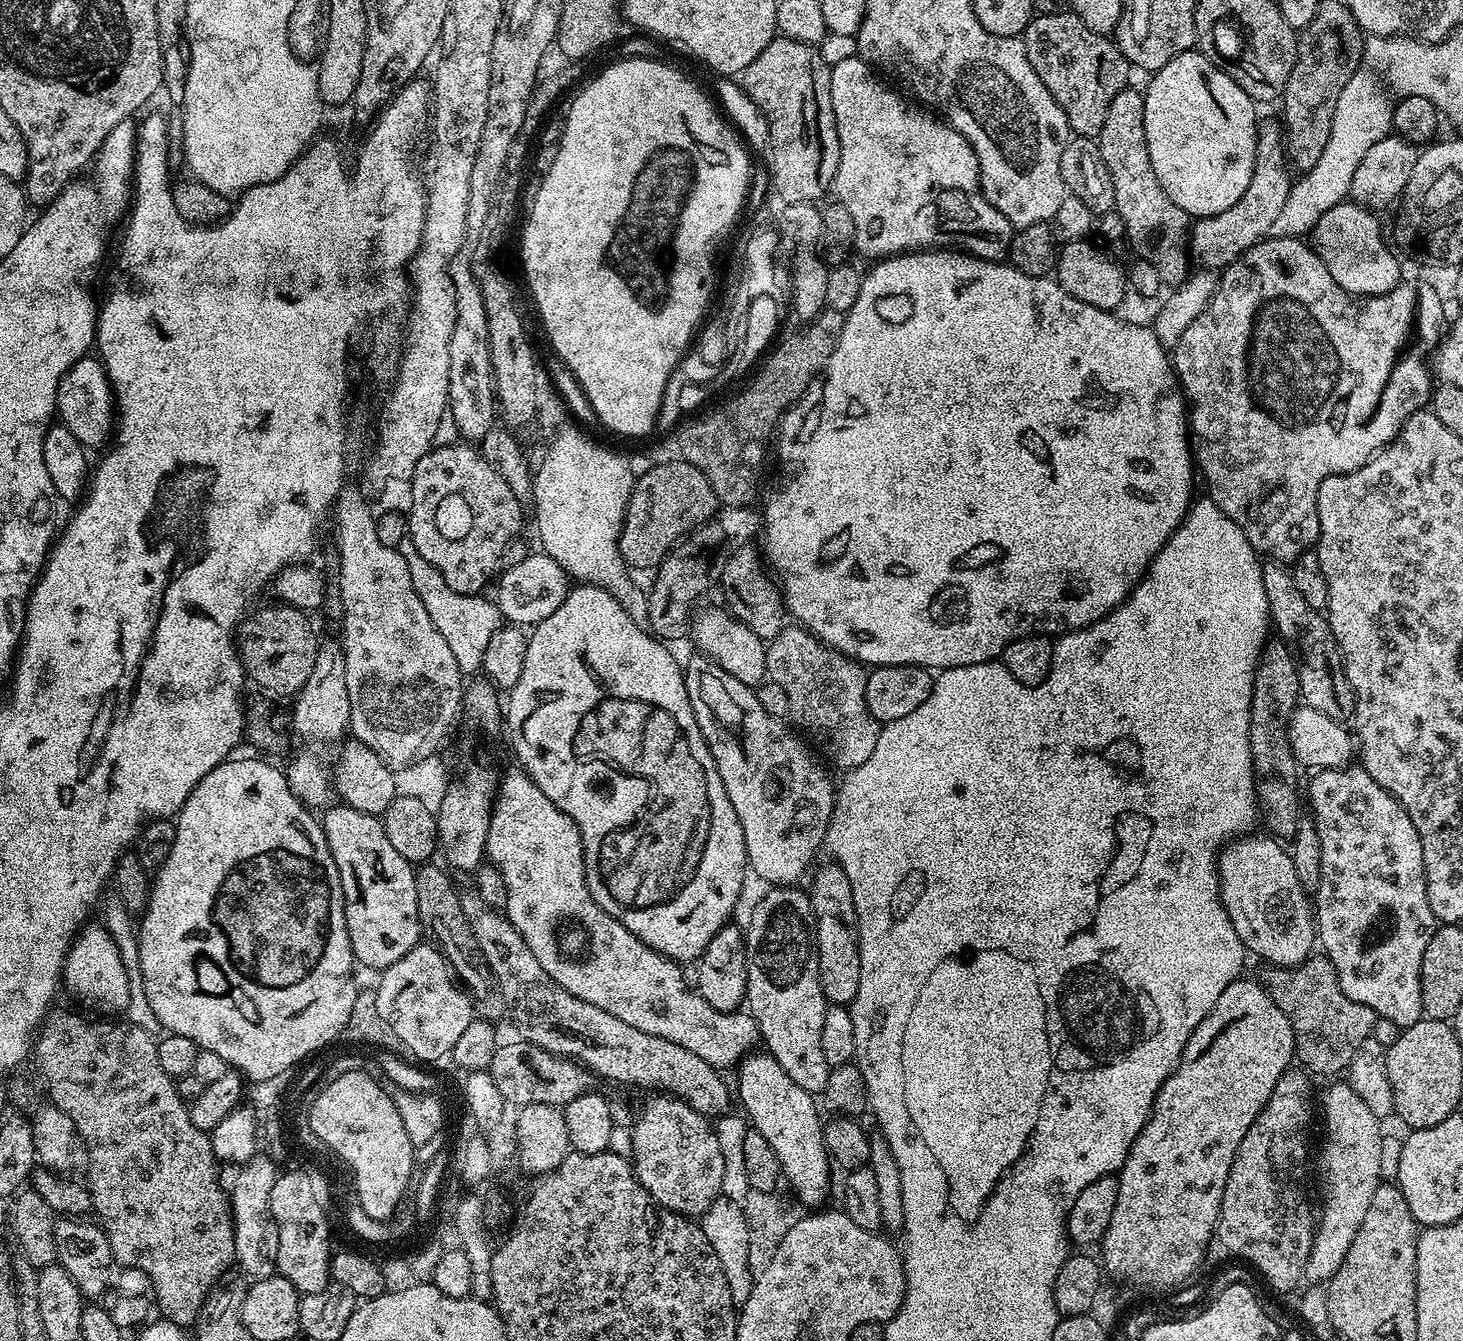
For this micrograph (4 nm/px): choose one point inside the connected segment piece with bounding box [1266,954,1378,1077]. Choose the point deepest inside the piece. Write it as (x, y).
(1328, 1027)

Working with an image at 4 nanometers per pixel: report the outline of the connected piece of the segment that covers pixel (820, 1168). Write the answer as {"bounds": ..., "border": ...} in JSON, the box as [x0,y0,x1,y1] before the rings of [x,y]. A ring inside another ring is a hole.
{"bounds":[738,1050,830,1206],"border":[[[756,1050],[751,1054],[744,1057],[743,1060],[740,1061],[738,1065],[738,1073],[740,1072],[740,1092],[738,1088],[738,1100],[744,1103],[744,1108],[748,1111],[748,1116],[752,1119],[751,1127],[758,1134],[762,1134],[762,1138],[766,1138],[766,1142],[770,1142],[770,1147],[773,1148],[774,1154],[778,1154],[778,1162],[780,1163],[780,1175],[786,1181],[788,1180],[788,1184],[792,1187],[792,1192],[797,1196],[798,1199],[801,1200],[804,1204],[816,1204],[812,1206],[820,1206],[820,1204],[824,1200],[824,1191],[828,1188],[828,1164],[830,1165],[830,1157],[828,1154],[828,1148],[824,1144],[824,1124],[822,1123],[822,1119],[820,1120],[820,1112],[816,1109],[816,1104],[814,1101],[813,1093],[807,1092],[806,1090],[802,1090],[802,1086],[798,1086],[793,1082],[793,1080],[788,1077],[786,1074],[786,1070],[782,1070],[782,1066],[778,1066],[778,1062],[774,1059],[773,1056],[769,1056],[767,1051],[764,1050]]]}

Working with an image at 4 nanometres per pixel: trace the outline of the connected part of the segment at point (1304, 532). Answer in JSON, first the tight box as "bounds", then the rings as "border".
{"bounds":[1170,235,1446,562],"border":[[[1273,235],[1271,238],[1265,238],[1259,244],[1255,244],[1252,248],[1245,250],[1233,264],[1223,269],[1216,285],[1216,293],[1210,298],[1206,310],[1202,310],[1202,314],[1198,314],[1198,318],[1194,318],[1194,322],[1190,322],[1190,326],[1186,326],[1186,331],[1183,332],[1182,338],[1178,338],[1178,342],[1170,352],[1172,366],[1176,369],[1176,378],[1180,381],[1181,388],[1184,389],[1184,399],[1190,409],[1190,447],[1194,453],[1194,460],[1198,465],[1199,471],[1200,468],[1204,471],[1204,480],[1208,483],[1207,495],[1238,525],[1242,530],[1242,534],[1246,534],[1250,546],[1254,546],[1256,553],[1272,562],[1294,562],[1302,553],[1309,551],[1315,545],[1316,539],[1320,537],[1318,486],[1322,486],[1324,480],[1330,480],[1333,476],[1341,476],[1347,472],[1358,470],[1367,460],[1371,460],[1377,452],[1381,452],[1386,445],[1391,444],[1392,439],[1404,429],[1404,423],[1431,401],[1434,376],[1430,371],[1430,357],[1435,353],[1436,345],[1440,343],[1446,331],[1444,300],[1440,297],[1440,292],[1434,285],[1427,284],[1424,280],[1408,280],[1408,278],[1404,278],[1401,279],[1399,284],[1394,286],[1394,290],[1390,290],[1386,294],[1355,296],[1346,290],[1342,290],[1342,286],[1338,286],[1338,282],[1334,282],[1334,278],[1330,278],[1330,270],[1326,270],[1326,266],[1322,262],[1320,255],[1316,253],[1315,247],[1309,246],[1307,243],[1304,245],[1304,243],[1303,239],[1294,236]]]}

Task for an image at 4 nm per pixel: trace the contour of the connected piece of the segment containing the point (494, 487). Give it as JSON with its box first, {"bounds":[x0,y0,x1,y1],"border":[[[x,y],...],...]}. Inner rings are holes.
{"bounds":[406,442,524,596],"border":[[[457,442],[454,444],[441,444],[429,450],[423,458],[418,462],[418,466],[413,470],[410,477],[410,485],[412,484],[412,497],[408,500],[408,512],[406,511],[406,536],[411,540],[414,550],[418,550],[418,554],[422,554],[422,558],[426,558],[426,562],[430,562],[430,566],[434,566],[434,570],[438,570],[438,574],[442,574],[442,578],[446,578],[446,586],[450,586],[450,590],[454,590],[458,594],[474,596],[483,593],[483,588],[488,583],[493,583],[494,577],[497,575],[499,558],[506,547],[506,542],[510,542],[516,536],[521,535],[520,522],[524,518],[522,502],[514,496],[514,492],[502,478],[497,465],[481,454],[481,451],[468,442]]]}

